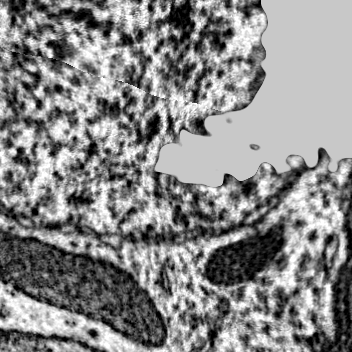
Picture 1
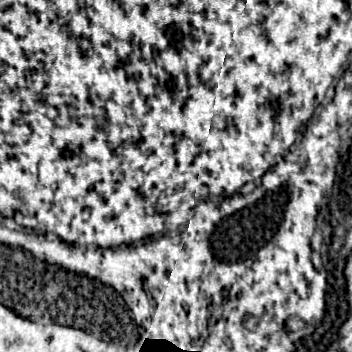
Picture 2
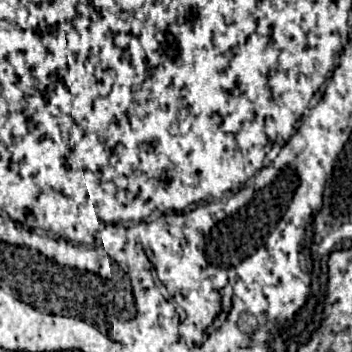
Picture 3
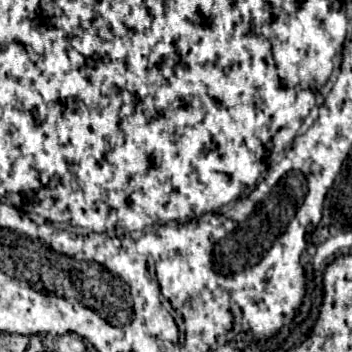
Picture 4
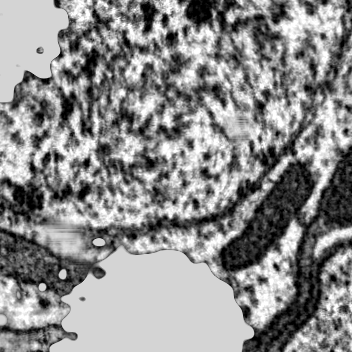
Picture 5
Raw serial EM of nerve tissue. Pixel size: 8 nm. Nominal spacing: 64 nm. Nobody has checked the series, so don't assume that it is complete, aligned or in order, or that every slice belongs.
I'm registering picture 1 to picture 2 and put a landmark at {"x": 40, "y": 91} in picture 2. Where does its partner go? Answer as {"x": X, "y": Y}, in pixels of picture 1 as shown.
{"x": 67, "y": 80}

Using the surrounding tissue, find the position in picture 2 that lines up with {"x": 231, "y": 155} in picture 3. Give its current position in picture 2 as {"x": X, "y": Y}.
{"x": 237, "y": 155}

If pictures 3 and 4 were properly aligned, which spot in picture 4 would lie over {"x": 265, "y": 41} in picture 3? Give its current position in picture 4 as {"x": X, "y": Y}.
{"x": 267, "y": 54}

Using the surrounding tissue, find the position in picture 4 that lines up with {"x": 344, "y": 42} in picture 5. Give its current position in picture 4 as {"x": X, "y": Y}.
{"x": 342, "y": 40}

